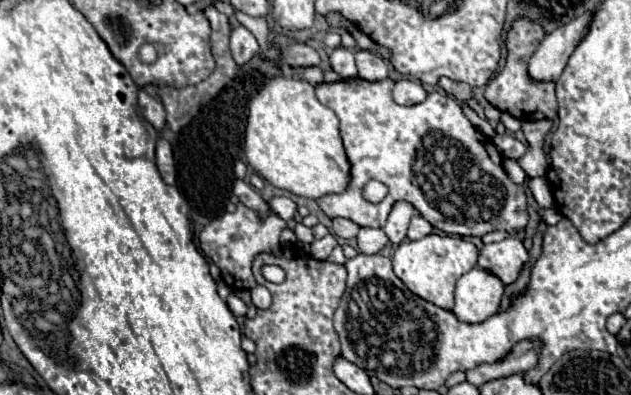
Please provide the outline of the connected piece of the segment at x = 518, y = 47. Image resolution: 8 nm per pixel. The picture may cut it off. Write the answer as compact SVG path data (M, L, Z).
M516 21L512 25L512 29L508 31L506 67L496 75L496 79L490 79L486 83L486 87L484 87L484 97L486 97L488 103L492 103L494 107L498 107L498 109L510 113L512 117L522 119L522 121L556 119L556 115L558 115L555 84L534 83L534 81L530 81L530 77L526 73L528 59L538 49L538 45L540 45L542 39L544 39L544 33L542 33L542 27L540 25L534 25L532 21Z

